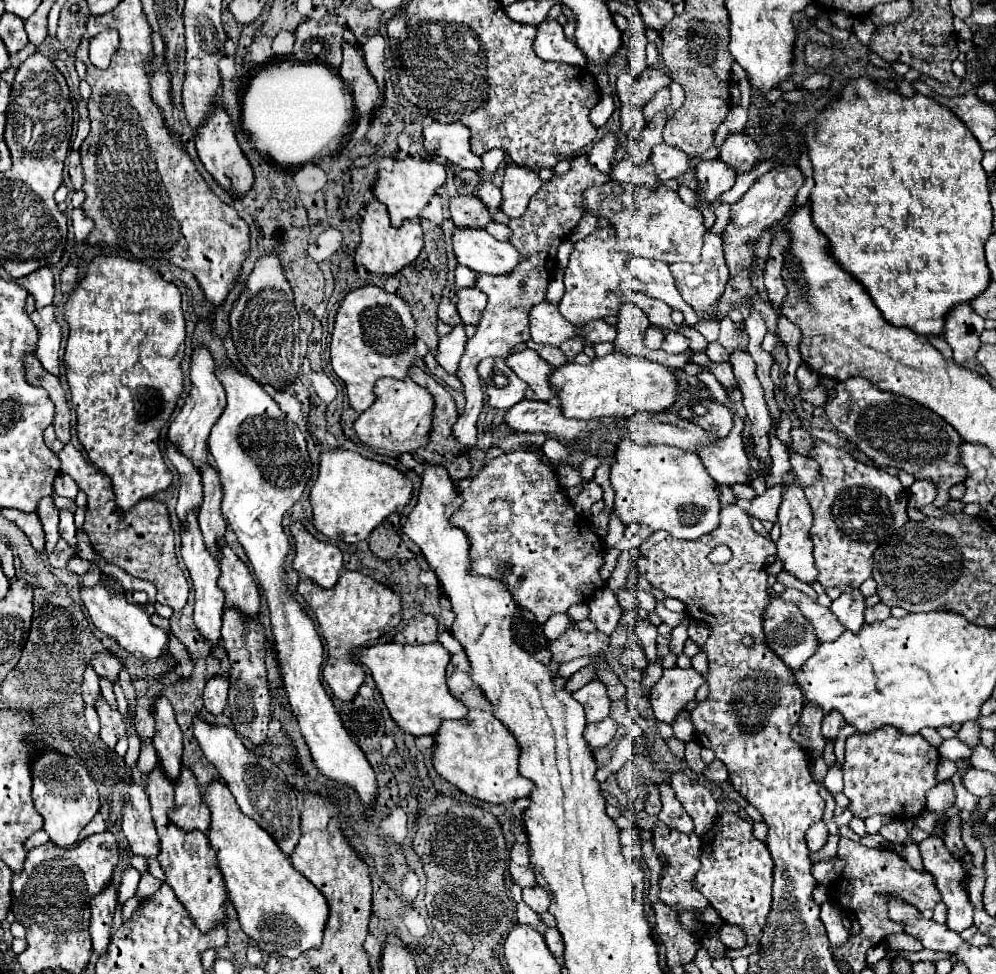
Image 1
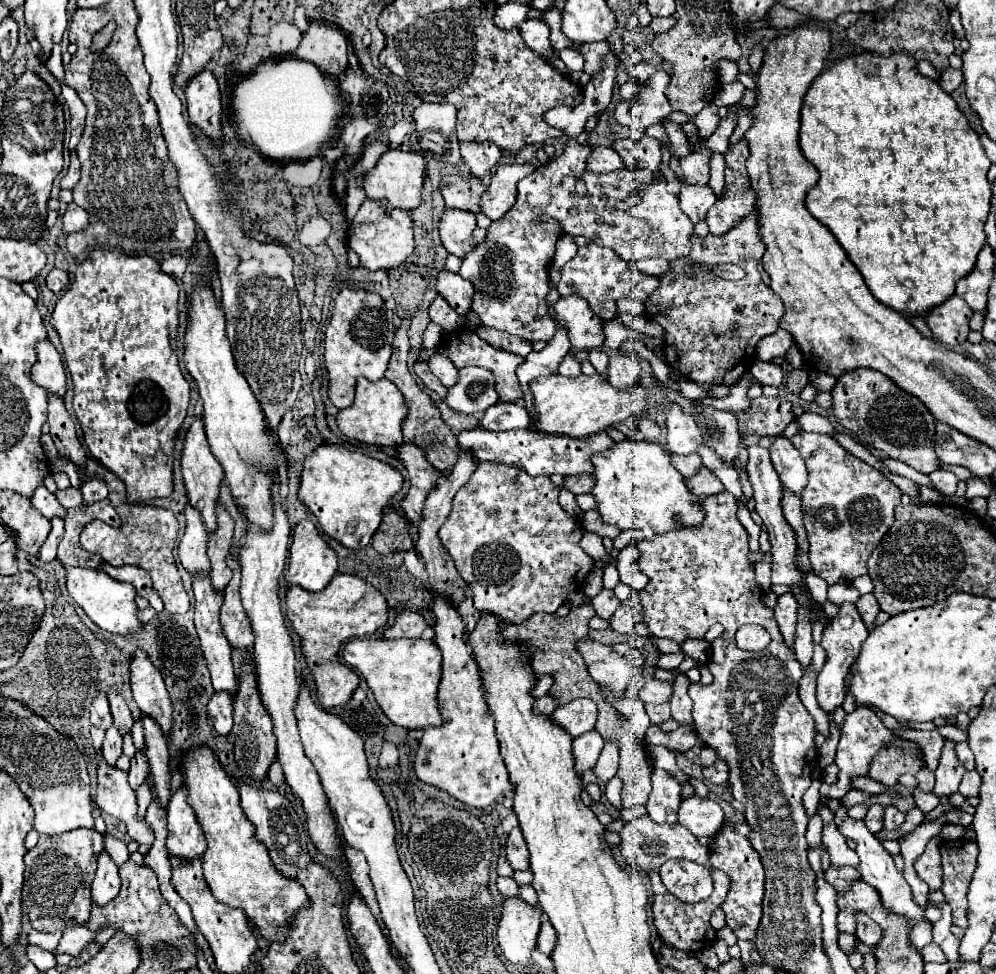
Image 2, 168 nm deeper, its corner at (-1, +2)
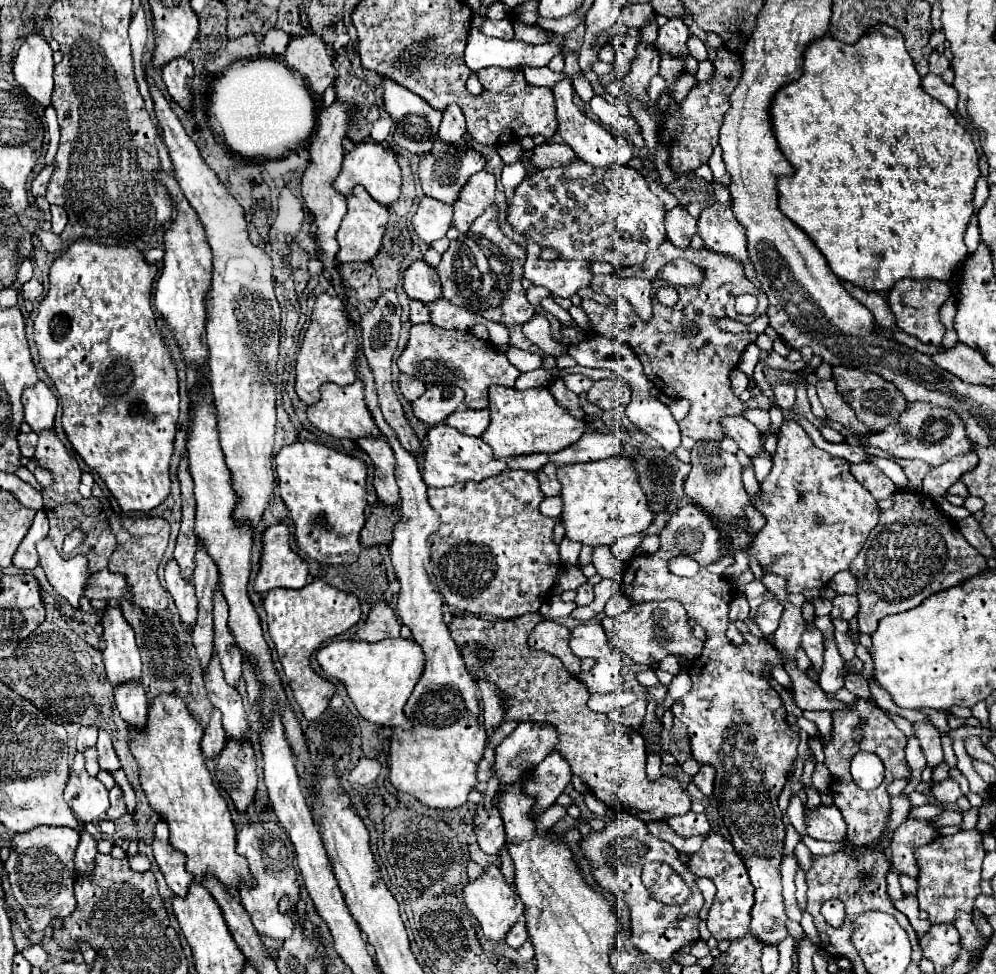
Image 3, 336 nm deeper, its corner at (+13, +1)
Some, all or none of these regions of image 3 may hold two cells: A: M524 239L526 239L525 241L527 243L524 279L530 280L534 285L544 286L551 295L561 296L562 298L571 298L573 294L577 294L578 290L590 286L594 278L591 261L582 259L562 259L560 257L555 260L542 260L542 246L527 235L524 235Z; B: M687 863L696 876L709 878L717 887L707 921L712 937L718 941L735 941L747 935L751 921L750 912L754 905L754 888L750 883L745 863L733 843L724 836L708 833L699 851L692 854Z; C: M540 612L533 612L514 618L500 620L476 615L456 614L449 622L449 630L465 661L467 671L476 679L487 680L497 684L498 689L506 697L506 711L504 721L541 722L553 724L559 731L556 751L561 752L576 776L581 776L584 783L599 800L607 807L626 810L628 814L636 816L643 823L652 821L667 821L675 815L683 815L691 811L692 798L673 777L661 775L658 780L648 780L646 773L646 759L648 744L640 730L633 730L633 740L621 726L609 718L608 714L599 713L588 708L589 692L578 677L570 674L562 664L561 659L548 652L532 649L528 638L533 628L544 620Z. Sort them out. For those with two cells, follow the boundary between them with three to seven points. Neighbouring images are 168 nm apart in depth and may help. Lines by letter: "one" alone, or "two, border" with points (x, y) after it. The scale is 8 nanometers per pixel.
A: one
B: one
C: one

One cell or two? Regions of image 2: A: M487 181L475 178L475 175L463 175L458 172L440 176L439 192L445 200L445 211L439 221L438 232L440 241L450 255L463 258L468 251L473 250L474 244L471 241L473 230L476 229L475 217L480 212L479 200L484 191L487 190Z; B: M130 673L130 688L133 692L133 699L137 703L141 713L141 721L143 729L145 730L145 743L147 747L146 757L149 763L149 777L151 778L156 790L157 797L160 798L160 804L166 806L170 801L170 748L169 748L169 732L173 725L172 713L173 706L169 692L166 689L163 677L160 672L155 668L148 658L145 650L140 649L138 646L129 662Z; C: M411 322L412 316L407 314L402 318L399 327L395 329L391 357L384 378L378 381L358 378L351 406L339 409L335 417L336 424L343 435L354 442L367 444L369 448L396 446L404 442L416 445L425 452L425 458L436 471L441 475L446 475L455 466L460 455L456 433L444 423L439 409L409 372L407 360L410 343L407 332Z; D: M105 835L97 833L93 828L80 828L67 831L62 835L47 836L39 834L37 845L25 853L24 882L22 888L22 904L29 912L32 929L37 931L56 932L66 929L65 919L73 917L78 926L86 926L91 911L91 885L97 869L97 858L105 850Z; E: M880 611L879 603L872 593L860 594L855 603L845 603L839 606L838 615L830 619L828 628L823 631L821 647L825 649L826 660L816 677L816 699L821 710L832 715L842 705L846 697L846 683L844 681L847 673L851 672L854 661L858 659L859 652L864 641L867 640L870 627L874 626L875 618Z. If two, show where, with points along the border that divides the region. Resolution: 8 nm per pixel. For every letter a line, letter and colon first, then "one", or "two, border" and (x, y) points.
A: two, border (446, 208), (464, 209), (474, 214)
B: two, border (141, 713), (148, 714), (167, 735)
C: two, border (383, 378), (392, 382), (404, 398), (407, 410), (401, 426), (401, 437), (404, 441)
D: one
E: two, border (854, 603), (860, 619), (869, 628)

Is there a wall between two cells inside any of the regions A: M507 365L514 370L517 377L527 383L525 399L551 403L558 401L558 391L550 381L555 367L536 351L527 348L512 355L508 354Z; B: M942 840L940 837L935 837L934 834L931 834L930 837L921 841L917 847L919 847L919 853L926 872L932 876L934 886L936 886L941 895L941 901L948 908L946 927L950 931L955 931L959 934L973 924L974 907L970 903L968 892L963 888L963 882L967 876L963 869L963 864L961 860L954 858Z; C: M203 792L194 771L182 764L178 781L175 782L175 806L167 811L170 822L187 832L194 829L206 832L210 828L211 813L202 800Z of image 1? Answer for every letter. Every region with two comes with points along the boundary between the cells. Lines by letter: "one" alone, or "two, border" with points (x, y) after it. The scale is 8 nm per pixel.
A: one
B: one
C: one

